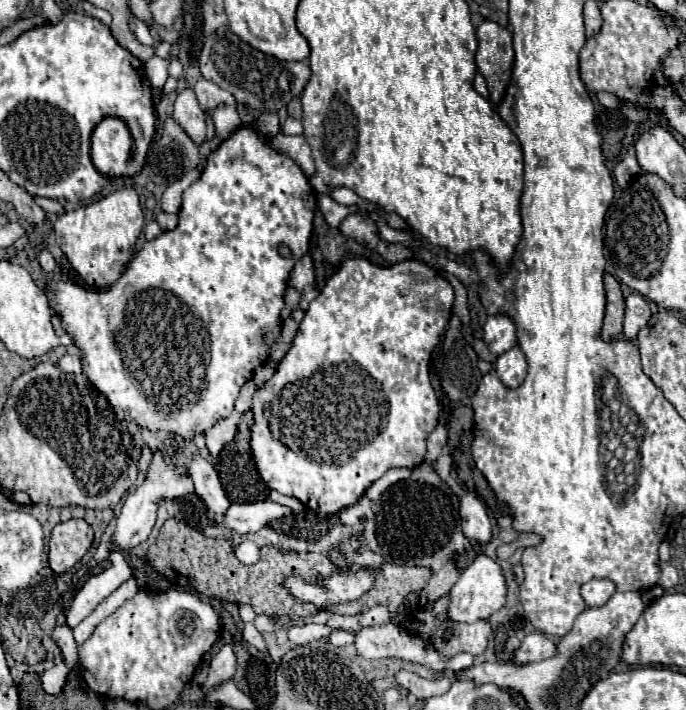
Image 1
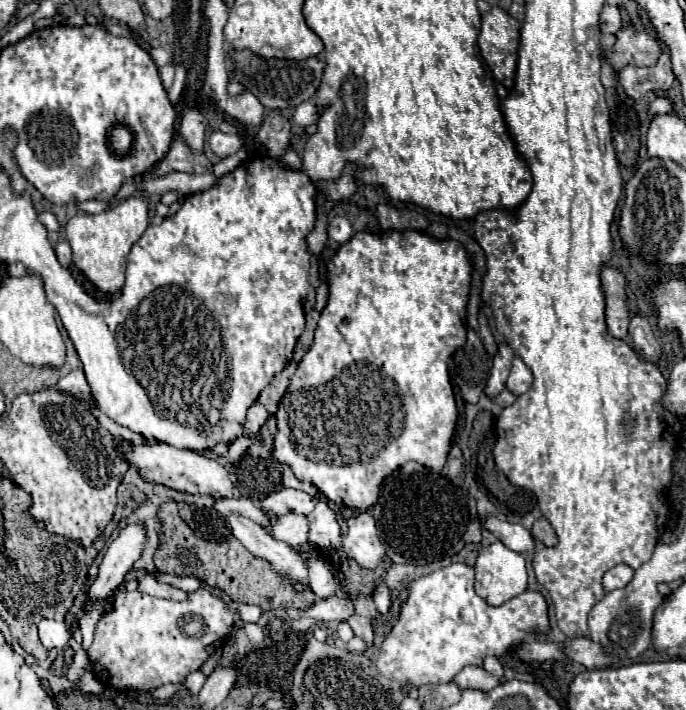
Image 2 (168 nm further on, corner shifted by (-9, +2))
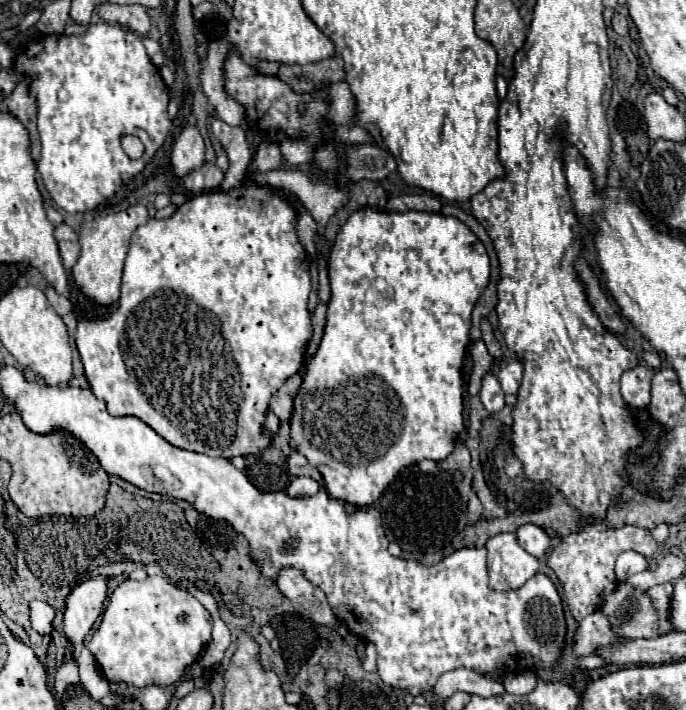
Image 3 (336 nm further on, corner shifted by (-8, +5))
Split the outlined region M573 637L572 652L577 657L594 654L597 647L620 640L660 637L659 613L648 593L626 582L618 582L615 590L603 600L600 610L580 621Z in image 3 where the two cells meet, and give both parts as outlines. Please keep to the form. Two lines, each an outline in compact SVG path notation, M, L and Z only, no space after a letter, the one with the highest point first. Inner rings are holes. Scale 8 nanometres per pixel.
M618 582L615 590L603 600L600 613L611 623L611 630L620 640L660 637L659 613L648 593L626 582Z
M600 610L580 621L573 637L572 652L577 657L594 654L597 647L620 641L611 630L611 623Z

